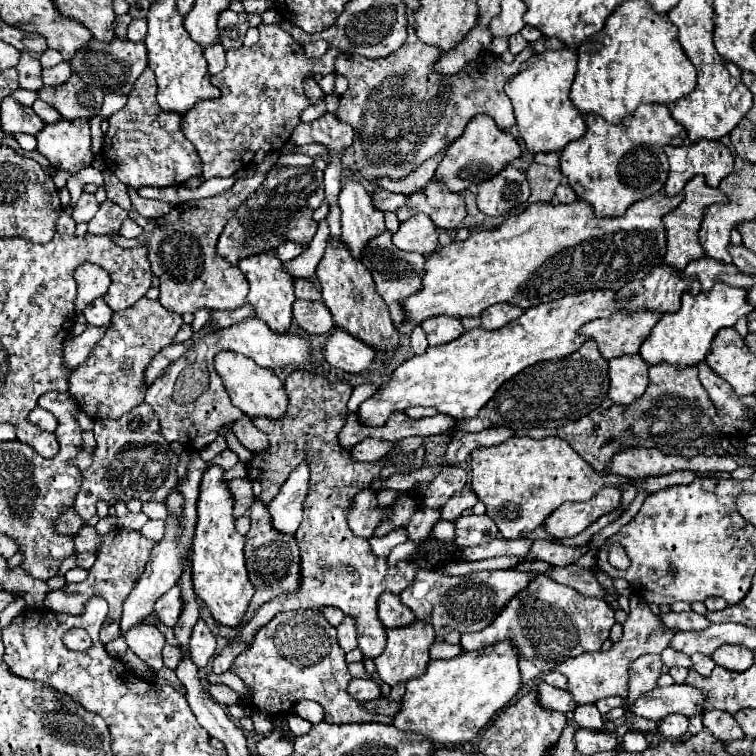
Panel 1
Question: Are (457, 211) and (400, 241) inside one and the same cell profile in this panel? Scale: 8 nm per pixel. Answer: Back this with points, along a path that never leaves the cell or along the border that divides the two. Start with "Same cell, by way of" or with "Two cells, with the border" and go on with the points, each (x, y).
Two cells, with the border (401, 223), (409, 220), (416, 214), (424, 213), (432, 219), (432, 222), (439, 229)

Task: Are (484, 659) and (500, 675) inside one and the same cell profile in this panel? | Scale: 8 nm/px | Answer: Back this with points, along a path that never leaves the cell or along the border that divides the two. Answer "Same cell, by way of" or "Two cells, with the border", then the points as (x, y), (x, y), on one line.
Same cell, by way of (500, 669)

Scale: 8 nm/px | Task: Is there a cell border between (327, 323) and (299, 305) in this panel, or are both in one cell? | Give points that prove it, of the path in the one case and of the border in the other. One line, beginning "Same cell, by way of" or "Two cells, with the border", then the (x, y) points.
Same cell, by way of (303, 318)

